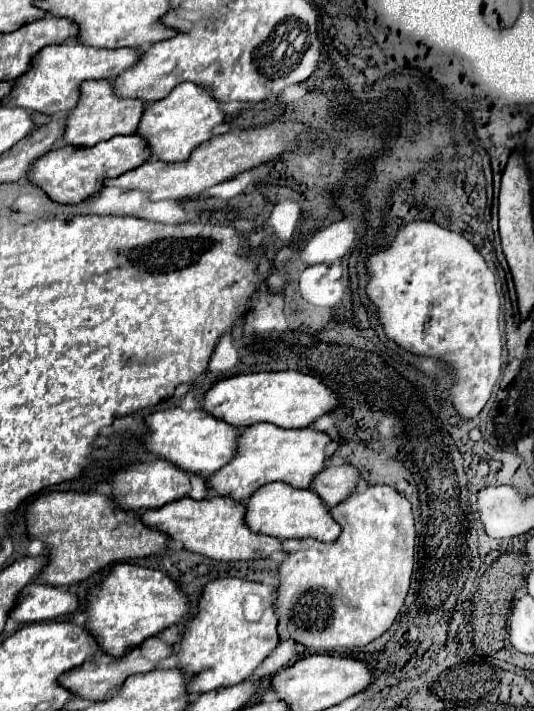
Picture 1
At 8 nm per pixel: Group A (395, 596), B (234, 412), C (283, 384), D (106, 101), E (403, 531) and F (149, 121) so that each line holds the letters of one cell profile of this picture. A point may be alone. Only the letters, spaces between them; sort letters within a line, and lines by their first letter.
A E
B C
D
F

